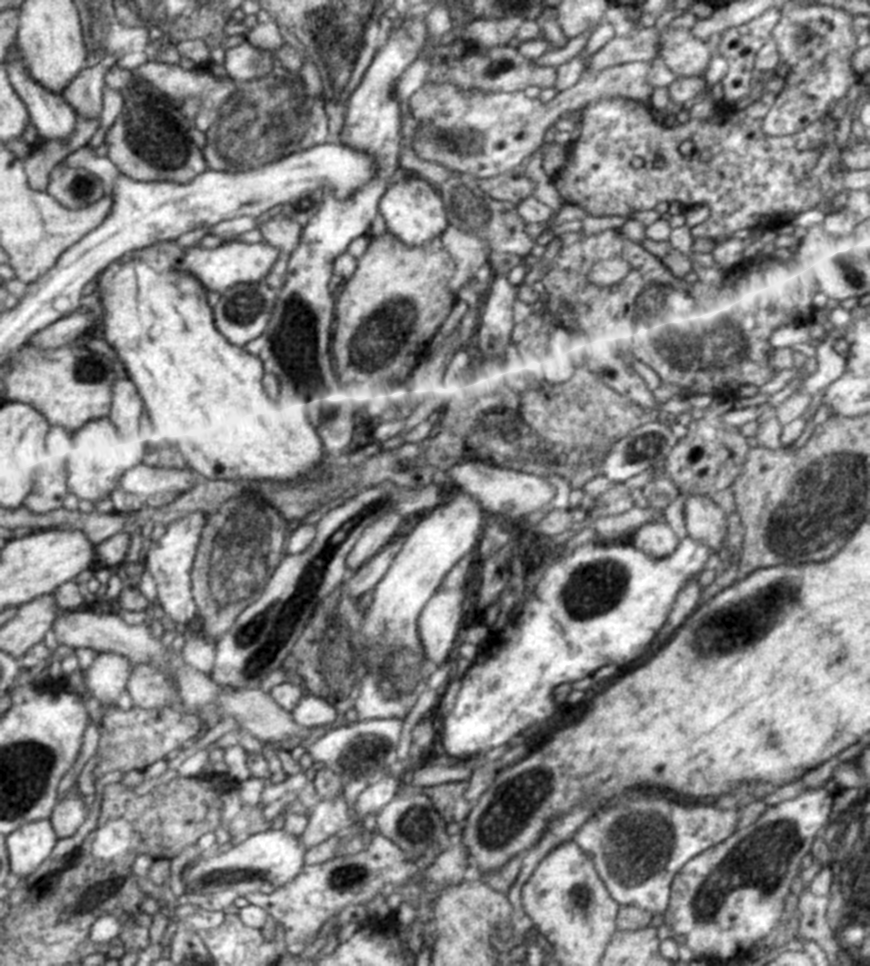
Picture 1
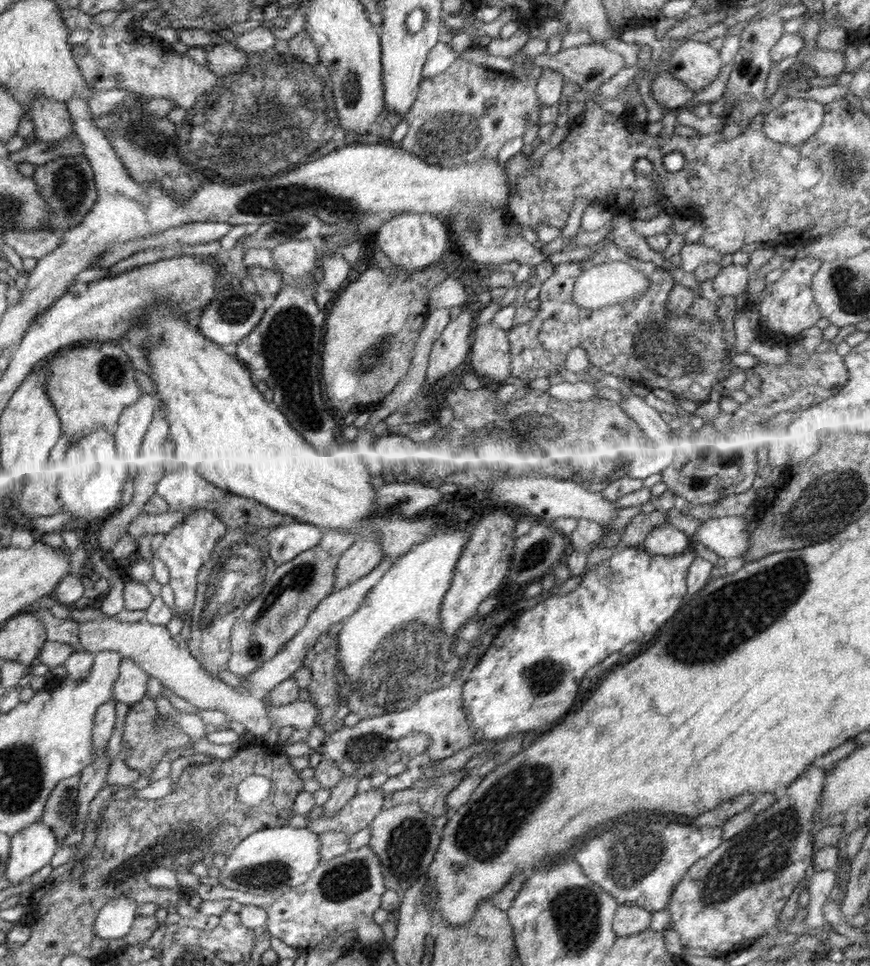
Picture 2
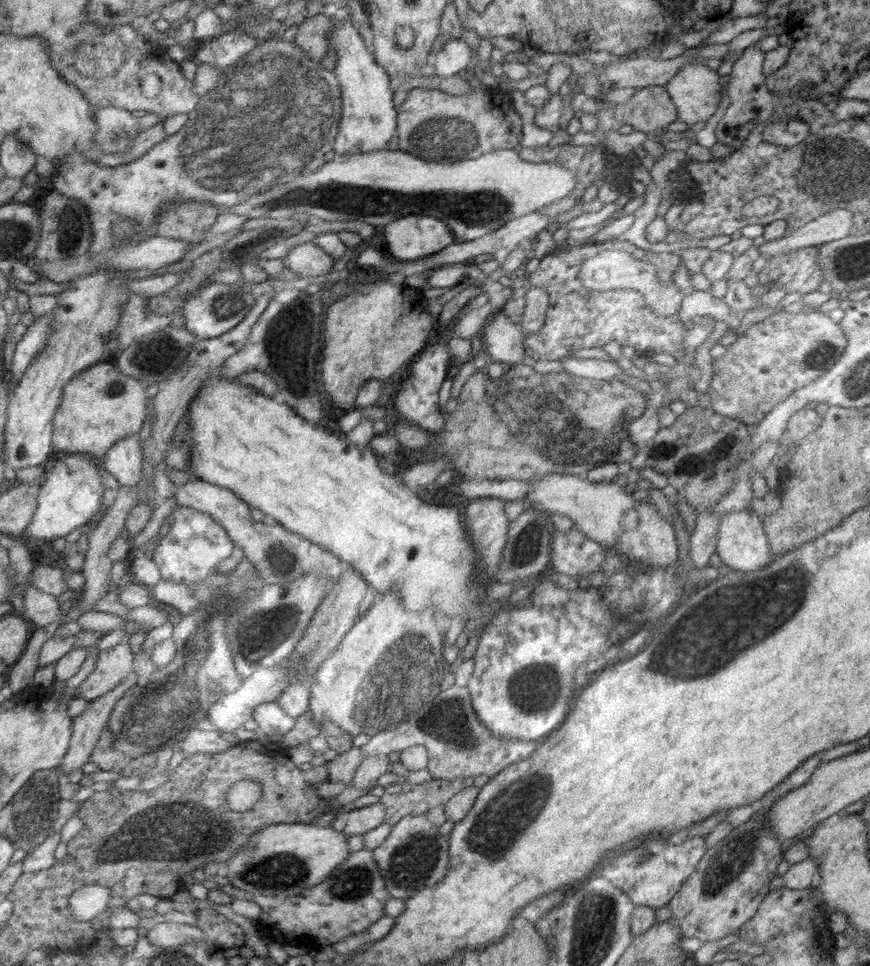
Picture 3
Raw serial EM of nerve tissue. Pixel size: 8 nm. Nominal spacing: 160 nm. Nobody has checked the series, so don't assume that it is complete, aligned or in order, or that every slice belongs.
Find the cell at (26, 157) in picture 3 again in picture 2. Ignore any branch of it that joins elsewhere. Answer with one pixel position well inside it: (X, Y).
(2, 111)

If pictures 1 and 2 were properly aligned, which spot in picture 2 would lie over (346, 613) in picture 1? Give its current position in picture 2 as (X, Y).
(346, 611)

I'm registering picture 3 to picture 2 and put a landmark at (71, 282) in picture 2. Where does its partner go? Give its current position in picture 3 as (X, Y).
(66, 303)

